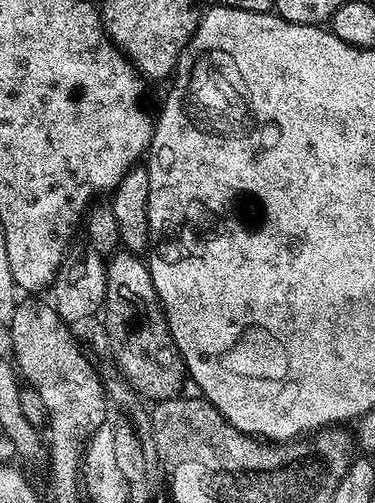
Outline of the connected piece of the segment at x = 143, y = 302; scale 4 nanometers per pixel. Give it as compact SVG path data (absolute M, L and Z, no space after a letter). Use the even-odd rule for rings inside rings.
M118 249L108 256L105 264L107 289L105 290L105 327L109 330L109 339L113 342L113 355L116 365L122 374L129 379L130 385L137 393L149 401L176 399L182 394L181 386L187 383L185 362L171 337L171 329L167 325L165 310L157 299L151 281L148 262L140 254Z

